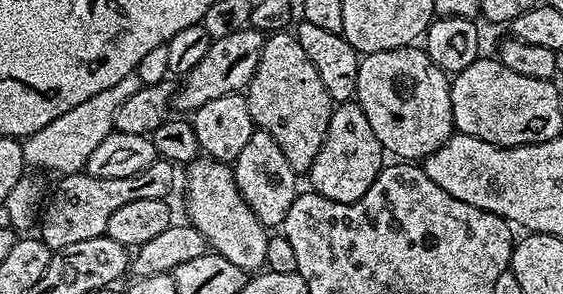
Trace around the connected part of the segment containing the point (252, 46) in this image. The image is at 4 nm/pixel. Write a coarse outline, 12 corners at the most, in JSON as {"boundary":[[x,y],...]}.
{"boundary":[[263,31],[213,39],[175,89],[193,112],[245,91],[260,64]]}

